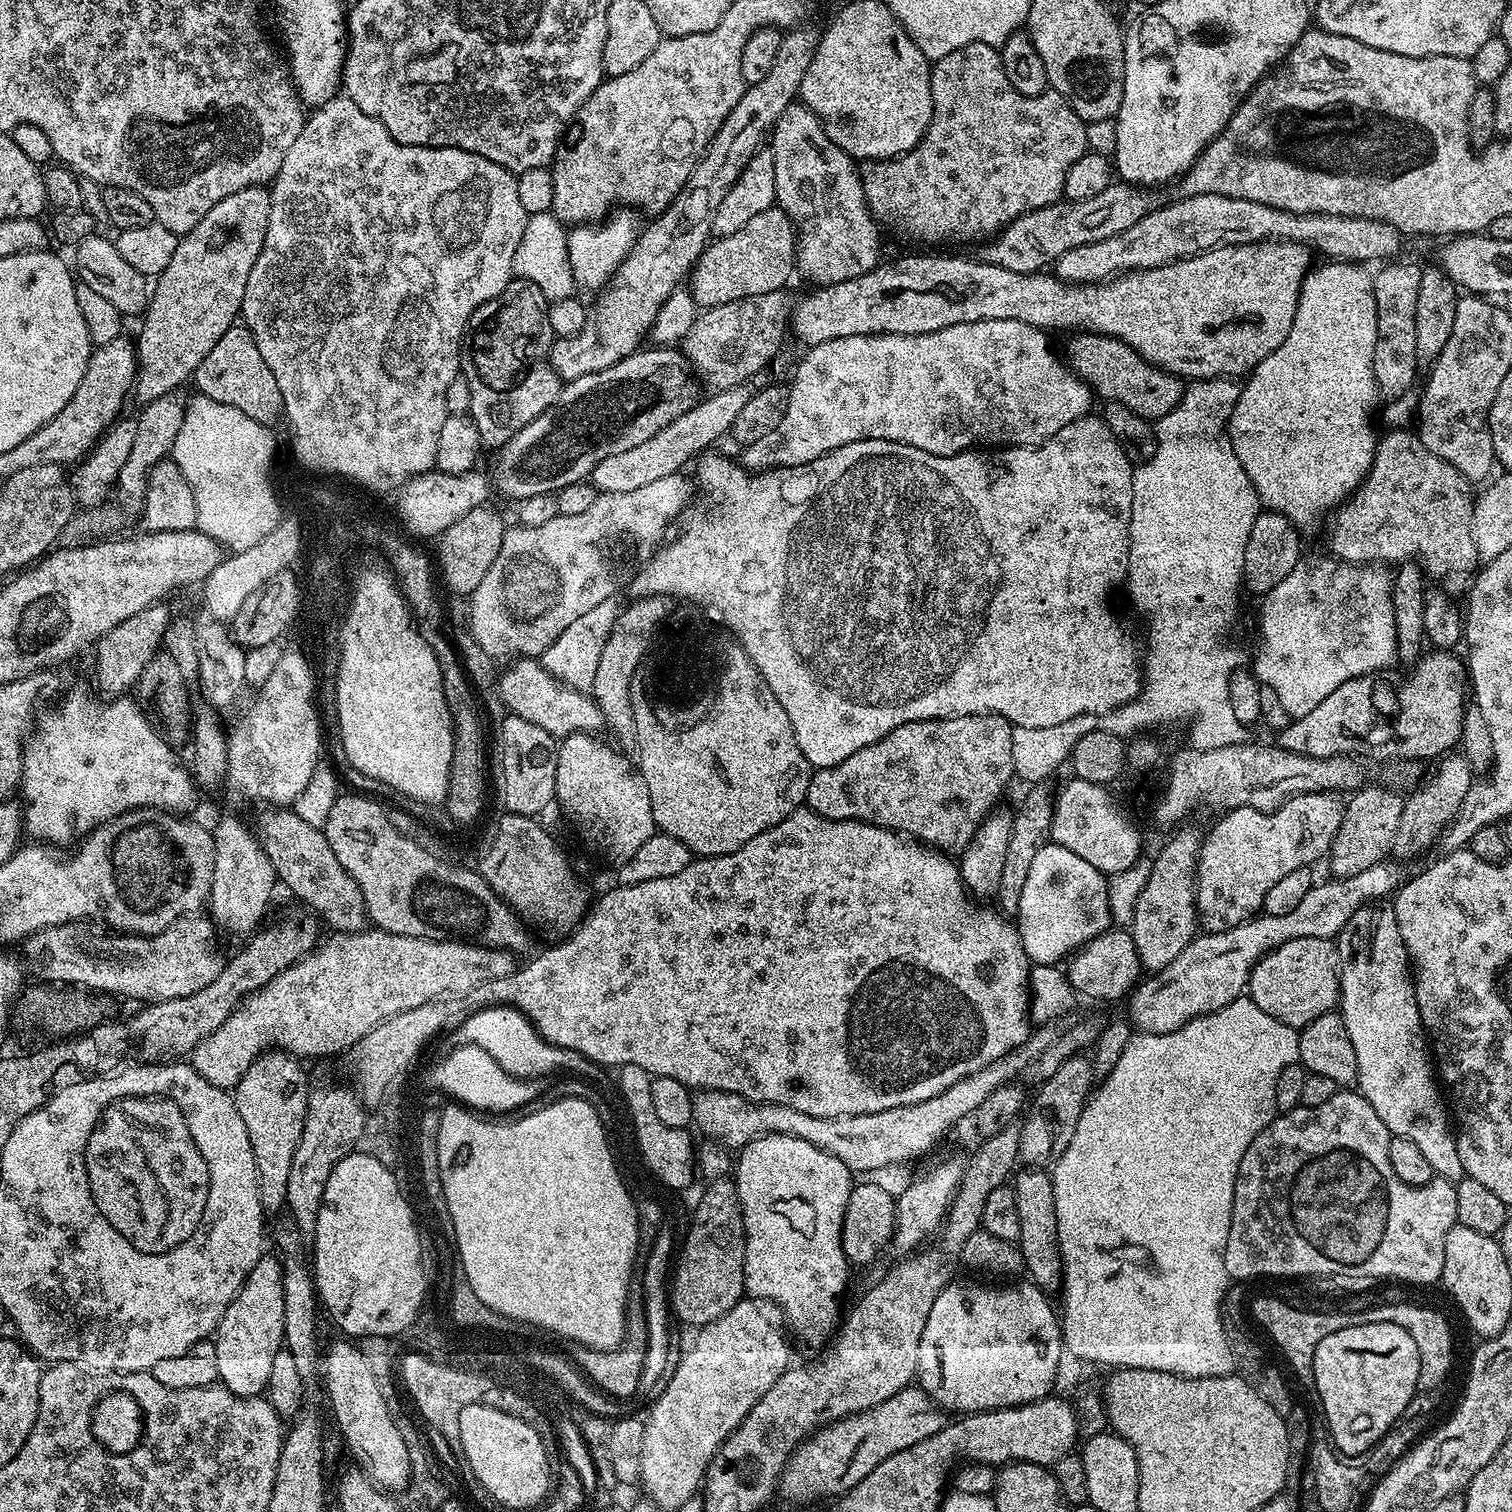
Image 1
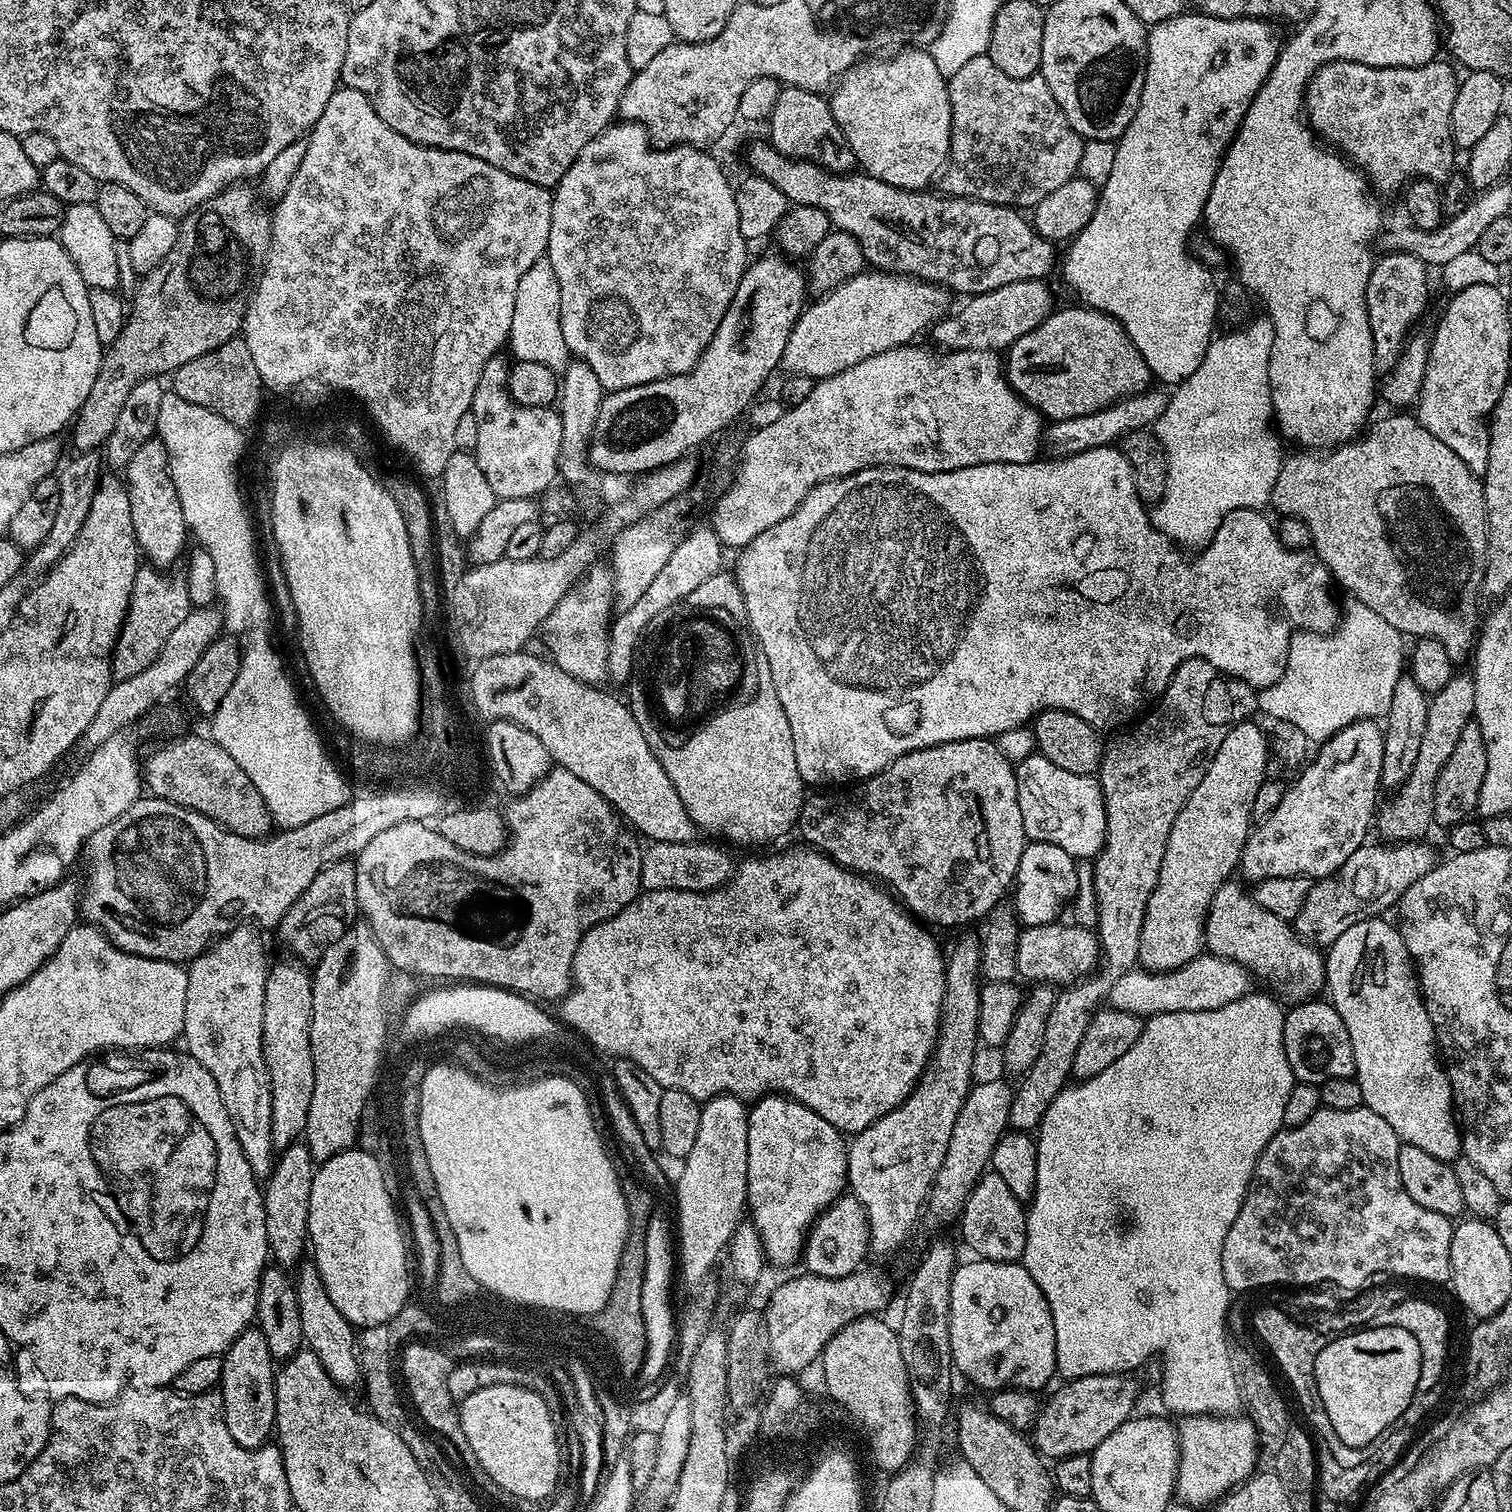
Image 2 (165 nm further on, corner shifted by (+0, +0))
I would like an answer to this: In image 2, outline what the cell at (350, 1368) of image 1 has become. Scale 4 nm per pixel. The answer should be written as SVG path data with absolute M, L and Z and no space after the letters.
M315 1263L306 1264L299 1269L301 1272L295 1273L294 1276L302 1318L302 1334L307 1347L322 1362L332 1381L342 1390L352 1390L352 1387L355 1384L357 1387L362 1380L357 1329L346 1318L342 1318L338 1306L334 1306L334 1301L330 1299L330 1294L326 1294L326 1282L322 1282L322 1274Z

